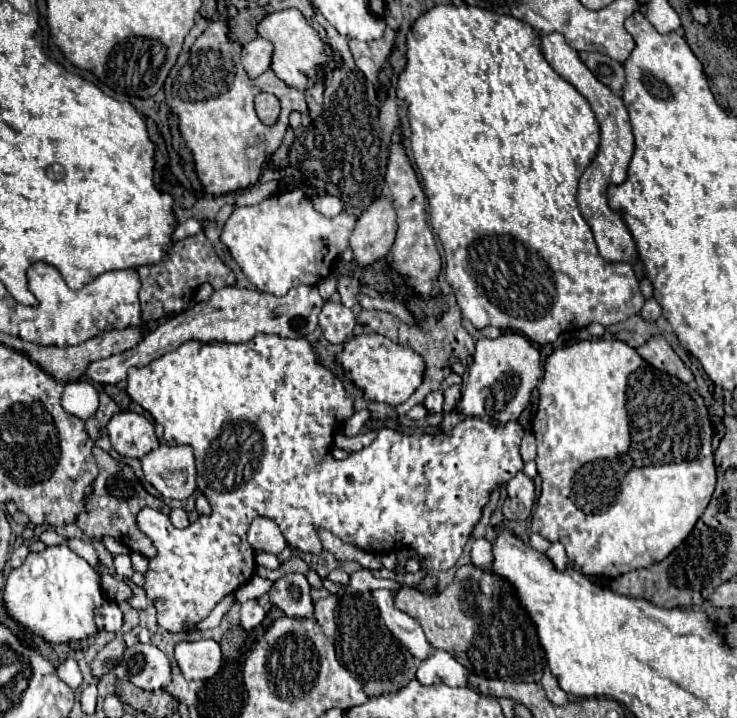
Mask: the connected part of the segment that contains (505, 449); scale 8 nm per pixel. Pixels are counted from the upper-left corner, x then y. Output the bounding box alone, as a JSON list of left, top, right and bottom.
[127,334,523,632]

